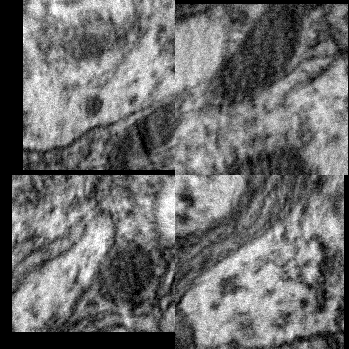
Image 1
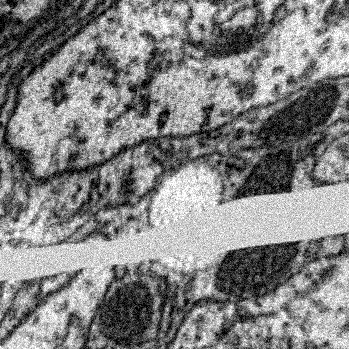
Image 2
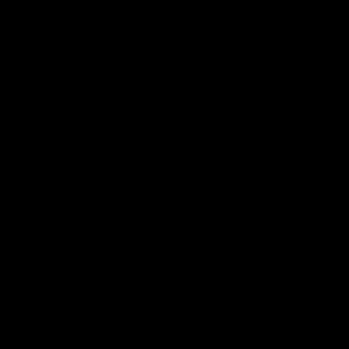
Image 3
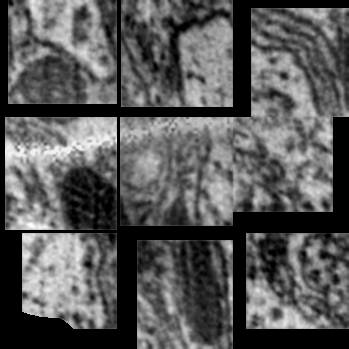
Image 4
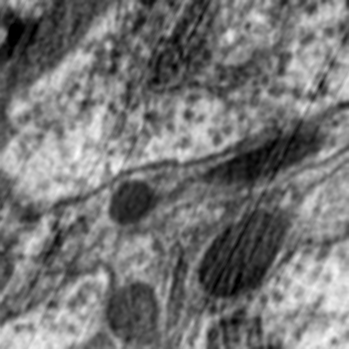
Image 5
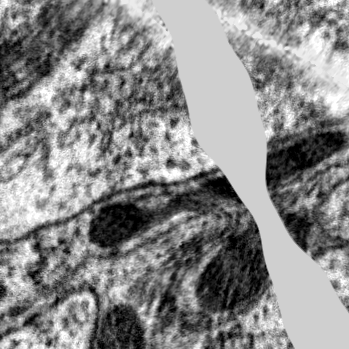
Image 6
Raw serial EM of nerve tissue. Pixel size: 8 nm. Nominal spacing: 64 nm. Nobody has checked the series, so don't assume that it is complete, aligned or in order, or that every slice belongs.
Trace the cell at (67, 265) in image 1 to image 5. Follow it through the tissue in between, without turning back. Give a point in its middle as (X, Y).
(65, 320)

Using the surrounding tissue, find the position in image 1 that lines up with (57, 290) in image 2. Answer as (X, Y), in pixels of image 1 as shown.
(62, 256)

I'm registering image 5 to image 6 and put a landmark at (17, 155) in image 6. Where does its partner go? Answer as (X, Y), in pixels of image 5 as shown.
(30, 136)

